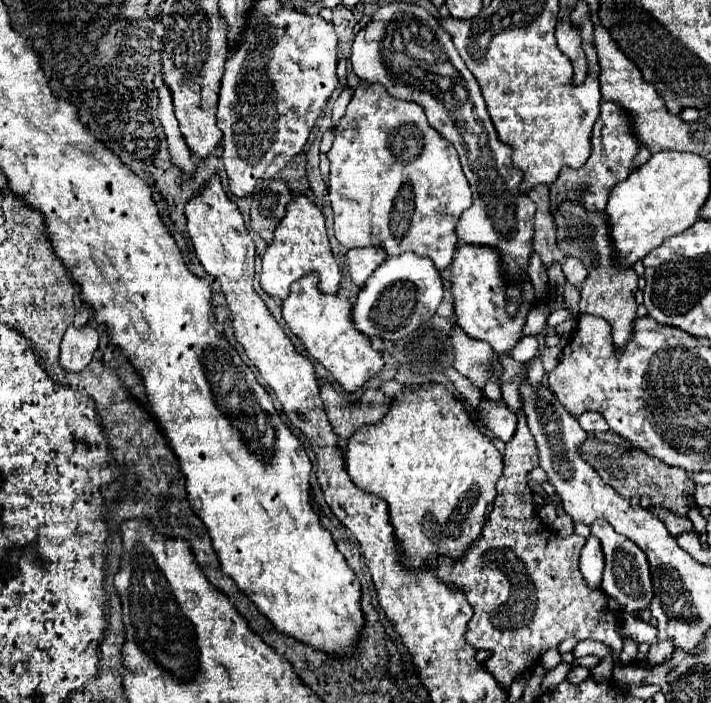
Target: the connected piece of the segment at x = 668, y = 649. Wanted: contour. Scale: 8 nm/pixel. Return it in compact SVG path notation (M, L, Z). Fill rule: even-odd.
M659 641L659 643L651 645L645 667L655 667L655 665L661 665L661 663L667 663L671 659L671 655L673 655L671 643L669 641Z

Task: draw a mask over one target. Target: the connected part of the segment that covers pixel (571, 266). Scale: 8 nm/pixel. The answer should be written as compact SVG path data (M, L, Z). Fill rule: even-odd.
M565 259L563 273L565 273L565 281L575 285L575 287L581 287L581 283L587 277L587 271L585 271L585 267L583 267L583 263L579 259Z

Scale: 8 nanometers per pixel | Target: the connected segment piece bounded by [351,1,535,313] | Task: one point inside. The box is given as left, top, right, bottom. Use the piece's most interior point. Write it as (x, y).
(403, 47)

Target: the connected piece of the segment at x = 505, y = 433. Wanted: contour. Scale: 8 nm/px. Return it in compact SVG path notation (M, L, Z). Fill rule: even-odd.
M483 399L479 409L477 409L477 417L493 431L493 435L497 435L501 441L509 441L511 435L517 429L517 415L511 413L507 409L505 403L493 403L489 399Z

